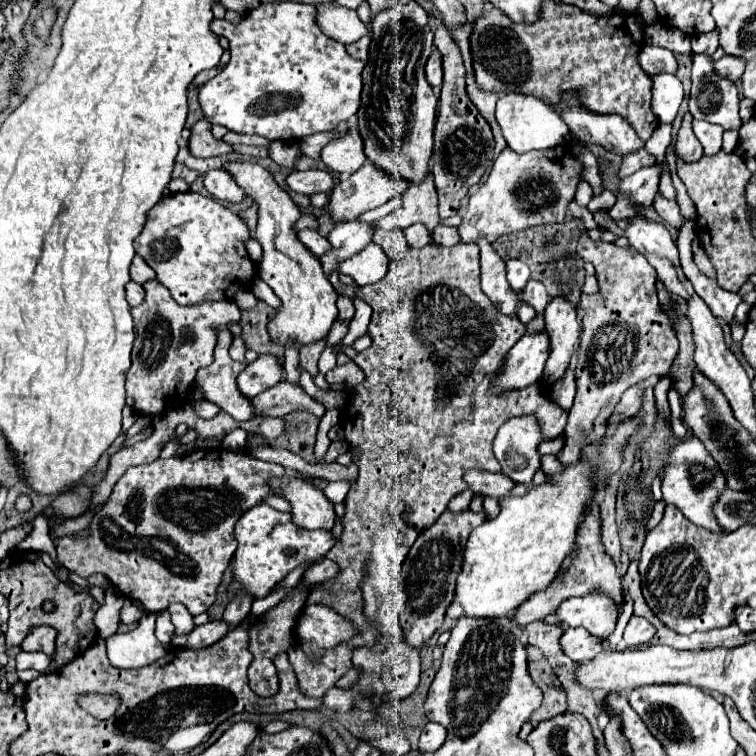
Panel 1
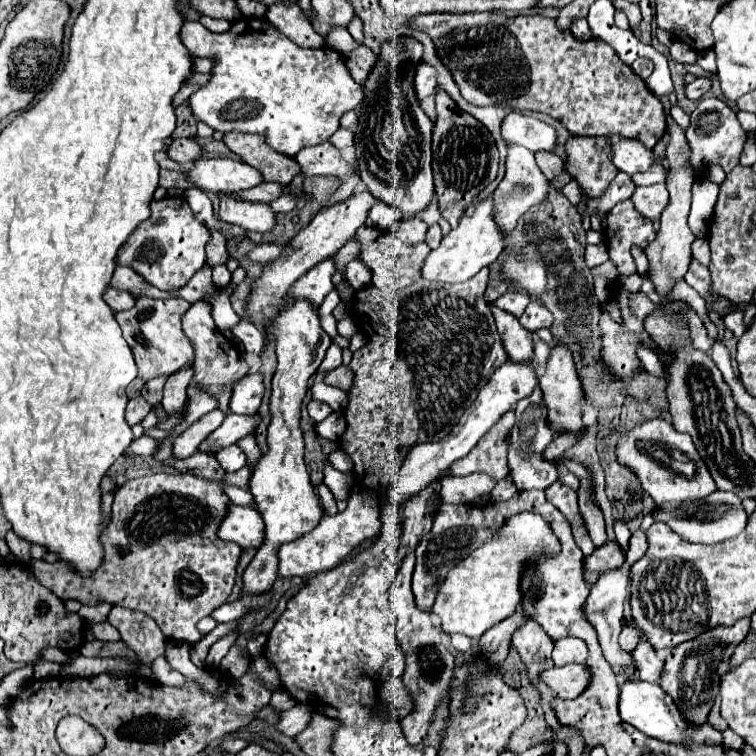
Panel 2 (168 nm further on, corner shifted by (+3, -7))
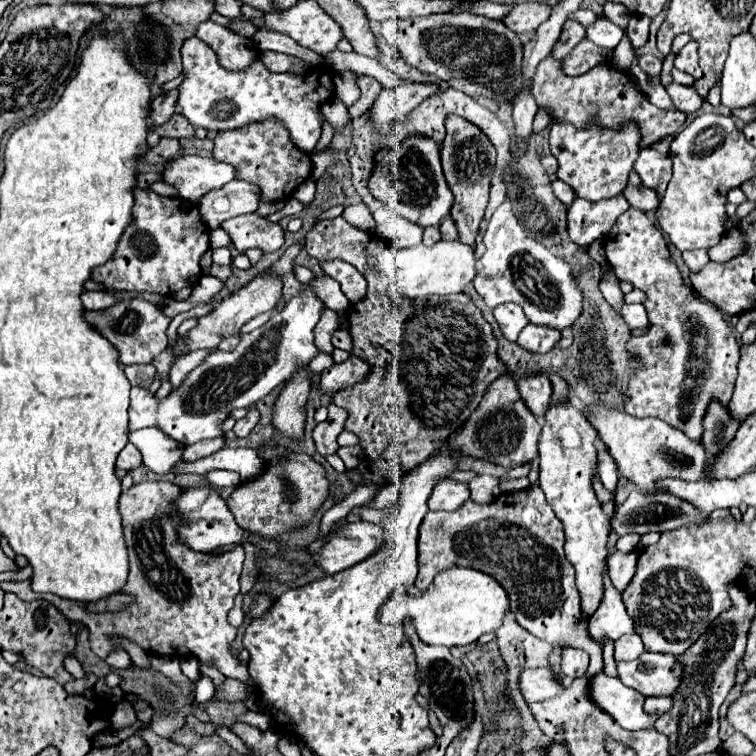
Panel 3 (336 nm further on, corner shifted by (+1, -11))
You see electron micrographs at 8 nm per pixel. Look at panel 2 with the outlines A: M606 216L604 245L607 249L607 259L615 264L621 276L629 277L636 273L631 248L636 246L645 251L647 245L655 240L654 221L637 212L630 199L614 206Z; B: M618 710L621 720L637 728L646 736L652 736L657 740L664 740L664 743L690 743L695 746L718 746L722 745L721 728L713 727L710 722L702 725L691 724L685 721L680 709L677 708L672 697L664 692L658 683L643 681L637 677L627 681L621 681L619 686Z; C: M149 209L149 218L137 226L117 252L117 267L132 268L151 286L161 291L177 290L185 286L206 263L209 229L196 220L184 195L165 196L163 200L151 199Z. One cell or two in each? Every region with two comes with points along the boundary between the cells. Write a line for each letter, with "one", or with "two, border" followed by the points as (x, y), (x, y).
A: one
B: one
C: one

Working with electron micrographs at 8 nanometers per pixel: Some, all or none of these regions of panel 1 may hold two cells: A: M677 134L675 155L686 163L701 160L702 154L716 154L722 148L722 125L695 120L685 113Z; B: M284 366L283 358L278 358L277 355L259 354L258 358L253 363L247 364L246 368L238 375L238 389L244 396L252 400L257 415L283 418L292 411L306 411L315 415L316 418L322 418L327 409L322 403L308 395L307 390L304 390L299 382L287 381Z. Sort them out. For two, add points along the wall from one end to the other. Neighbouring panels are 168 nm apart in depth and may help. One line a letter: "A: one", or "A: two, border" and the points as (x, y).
A: two, border (694, 119), (692, 130), (701, 144), (704, 153)
B: two, border (284, 378), (267, 389), (250, 399)

